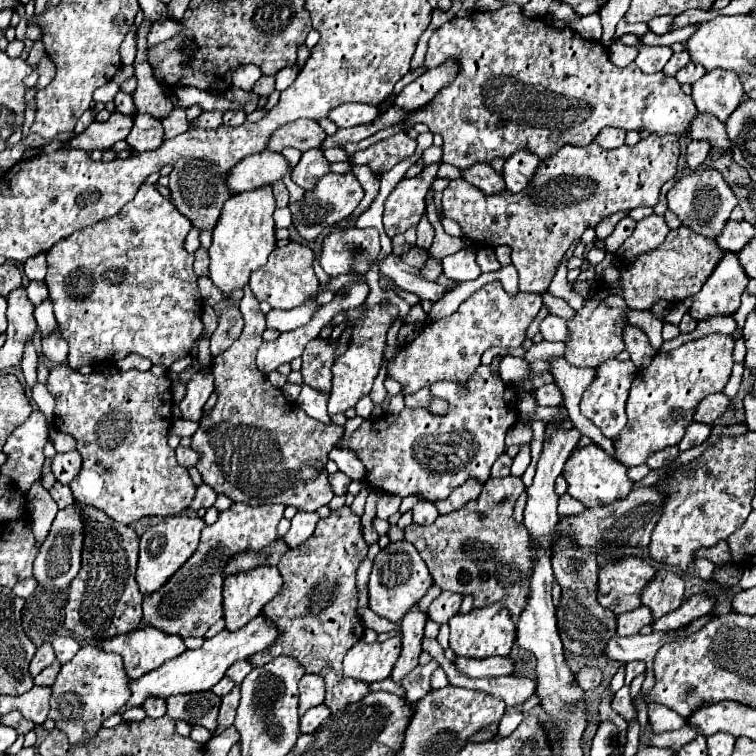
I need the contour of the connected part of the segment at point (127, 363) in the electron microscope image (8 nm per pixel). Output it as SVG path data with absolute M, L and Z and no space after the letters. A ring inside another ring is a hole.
M127 355L125 359L121 359L121 361L117 361L117 367L121 369L121 371L129 371L129 369L139 369L139 371L147 371L147 369L151 369L151 361L145 361L145 357L139 357L139 355Z

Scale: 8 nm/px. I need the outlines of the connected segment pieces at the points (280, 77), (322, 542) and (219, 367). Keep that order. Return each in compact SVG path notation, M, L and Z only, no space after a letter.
M296 66L285 67L275 75L275 89L284 91L295 81L299 69Z
M349 507L337 509L327 519L317 523L317 529L307 543L289 549L281 557L277 569L285 583L279 595L263 607L263 615L279 627L281 635L267 651L261 653L261 657L253 655L251 659L251 665L259 667L269 659L289 655L295 657L307 673L319 673L327 683L325 705L331 713L341 711L369 693L367 683L345 677L341 667L345 653L363 637L365 631L365 625L357 615L355 573L365 561L369 549L363 541L359 525L359 517Z
M247 285L243 291L239 305L245 319L243 333L225 353L213 359L215 391L219 399L201 419L193 435L191 447L201 455L197 469L205 483L231 501L243 501L247 505L281 503L293 505L299 511L317 511L333 499L327 472L333 474L338 467L332 460L327 462L327 453L343 437L343 427L331 423L327 411L329 395L315 393L315 389L303 385L297 405L307 413L305 415L257 369L255 355L263 341L265 315L250 287Z

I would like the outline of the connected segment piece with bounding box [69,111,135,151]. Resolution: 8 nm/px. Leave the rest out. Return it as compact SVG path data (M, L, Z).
M115 111L107 121L91 123L79 137L75 137L69 143L69 147L79 147L83 151L95 151L95 149L105 151L113 147L117 141L127 139L127 131L131 131L133 117L135 115L123 115Z

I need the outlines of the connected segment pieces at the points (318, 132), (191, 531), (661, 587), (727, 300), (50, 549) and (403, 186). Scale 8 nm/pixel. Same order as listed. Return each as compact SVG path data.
M297 119L293 123L287 123L271 135L269 151L281 153L283 147L295 147L299 151L309 151L313 147L319 147L321 141L327 137L327 133L319 127L319 123L309 119Z
M173 515L173 517L165 517L159 525L149 527L141 535L139 567L137 567L137 583L139 583L141 593L157 591L187 561L187 557L193 555L193 551L199 545L199 533L203 527L205 527L205 521L199 517Z
M663 567L655 571L653 581L647 583L647 589L643 589L641 603L653 611L655 619L659 619L669 611L675 611L681 605L681 599L683 599L683 579L669 567Z
M725 251L703 289L693 297L689 313L697 321L723 313L733 315L741 305L741 295L747 289L747 283L749 277L743 271L737 253Z
M71 507L61 509L33 565L33 577L37 579L37 583L41 587L55 587L55 589L69 587L69 583L73 581L73 577L79 573L81 567L81 547L83 547L83 521Z
M439 163L425 165L417 177L401 179L393 189L383 213L383 227L389 237L405 233L407 229L419 225L419 219L425 213L425 195L437 177L437 169Z

